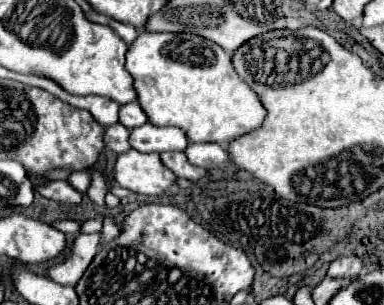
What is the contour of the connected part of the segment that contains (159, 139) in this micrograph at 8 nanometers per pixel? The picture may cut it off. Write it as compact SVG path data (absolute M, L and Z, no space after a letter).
M145 122L139 128L133 128L129 134L131 148L139 152L167 152L167 150L185 150L189 144L187 136L179 128L157 128Z

